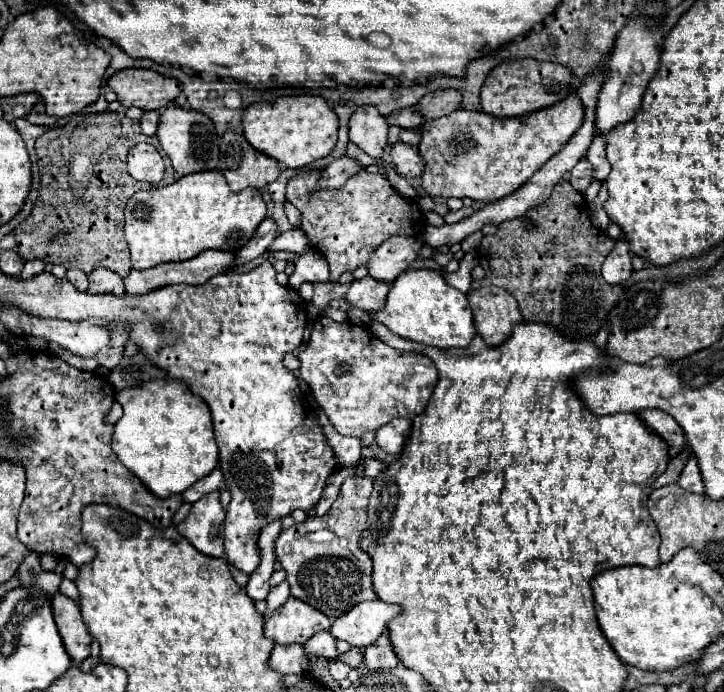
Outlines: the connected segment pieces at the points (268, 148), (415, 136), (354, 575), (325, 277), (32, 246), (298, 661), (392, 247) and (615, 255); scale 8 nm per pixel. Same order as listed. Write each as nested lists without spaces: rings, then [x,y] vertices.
[[[316,95],[278,97],[274,103],[254,103],[244,109],[242,131],[246,141],[260,153],[290,169],[302,169],[332,153],[338,133],[338,117],[332,107]]]
[[[422,124],[420,127],[418,127],[418,129],[415,130],[402,130],[399,135],[399,140],[411,144],[412,146],[417,146],[421,139],[421,132],[423,126],[424,124]]]
[[[348,477],[342,483],[340,497],[326,515],[306,517],[306,521],[282,531],[276,541],[276,557],[288,575],[290,593],[330,619],[340,617],[360,601],[376,599],[372,589],[372,559],[358,545],[366,525],[370,493],[372,481],[368,477]]]
[[[314,249],[296,259],[296,269],[290,277],[290,285],[294,289],[298,289],[304,281],[308,281],[308,283],[326,283],[326,281],[330,281],[328,263]]]
[[[88,121],[74,129],[70,125],[50,129],[38,137],[36,155],[40,169],[40,195],[32,215],[14,231],[20,257],[26,261],[40,259],[66,269],[74,267],[86,275],[104,267],[126,277],[130,273],[130,251],[124,239],[126,201],[140,189],[174,183],[174,169],[164,151],[166,173],[158,185],[144,185],[130,177],[126,155],[138,141],[158,147],[158,139],[144,137],[140,127],[132,121],[118,125]]]
[[[274,645],[270,655],[270,667],[282,675],[304,673],[308,669],[308,657],[302,645]]]
[[[390,237],[368,259],[368,275],[382,283],[392,283],[400,273],[408,269],[408,265],[416,259],[422,247],[422,239],[406,239],[406,237]]]
[[[622,239],[616,243],[614,251],[606,257],[606,261],[602,265],[602,277],[610,285],[620,285],[632,275],[632,271],[634,271],[634,267],[632,267],[630,249],[628,249],[628,243]]]

